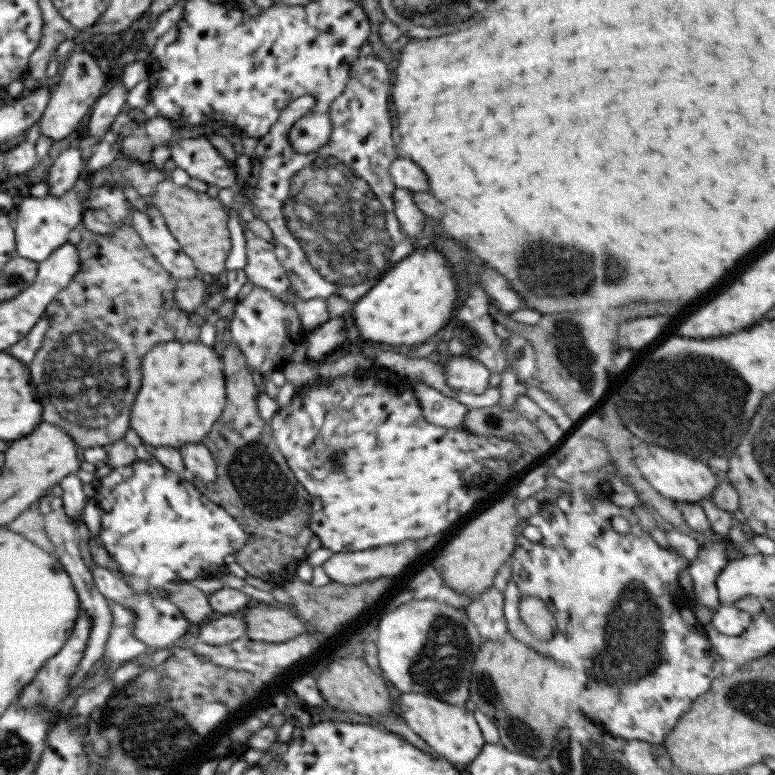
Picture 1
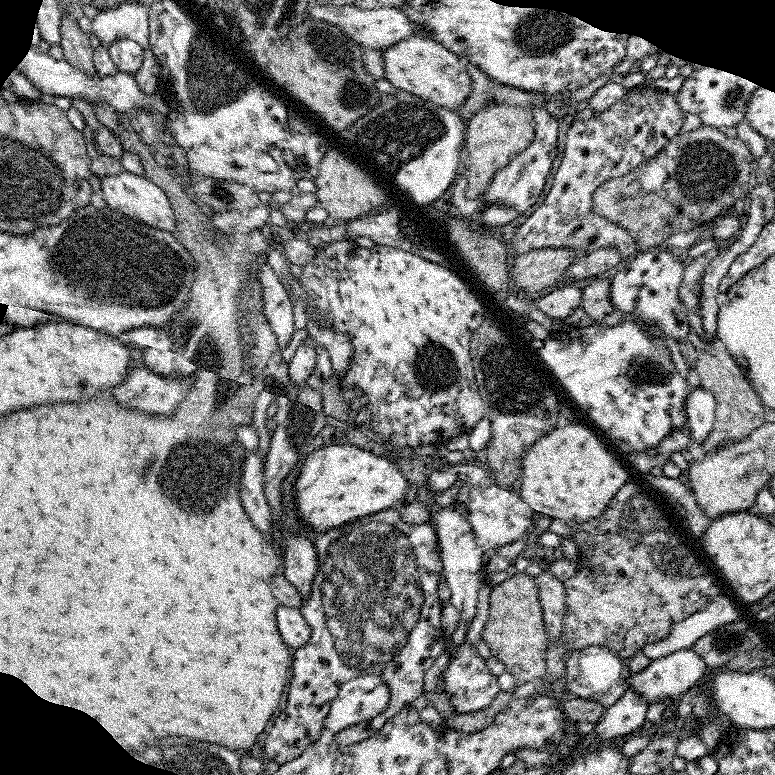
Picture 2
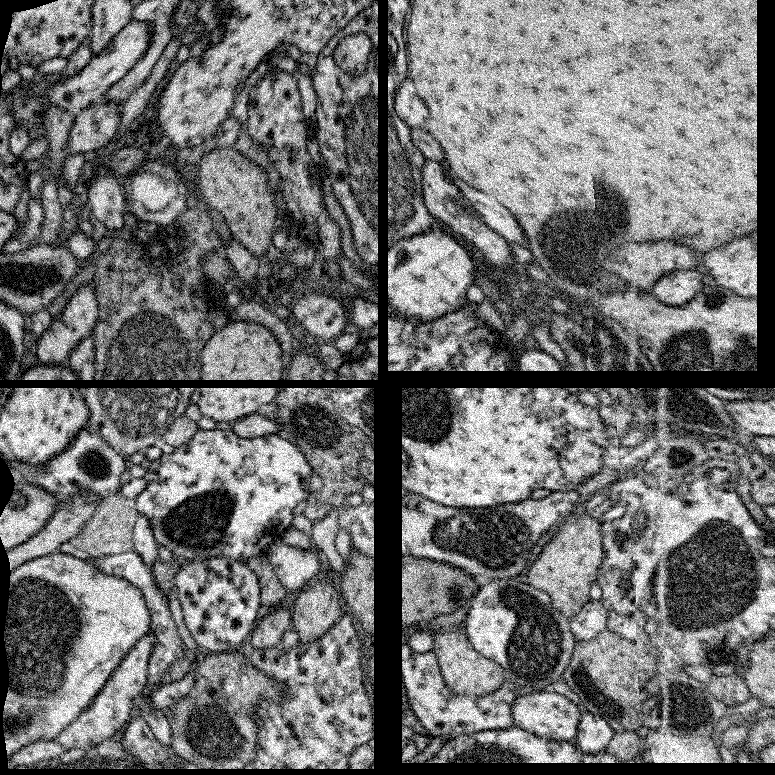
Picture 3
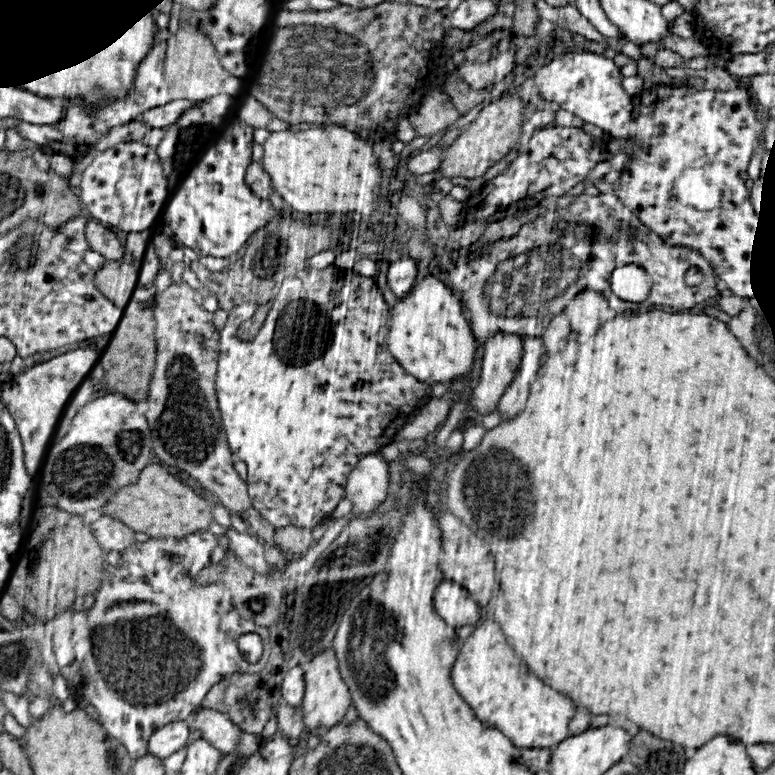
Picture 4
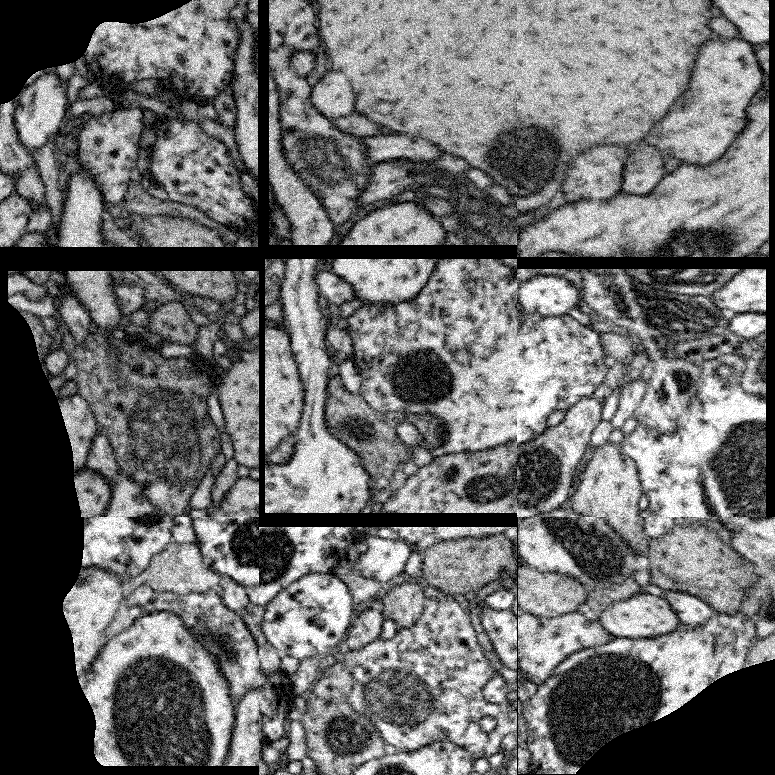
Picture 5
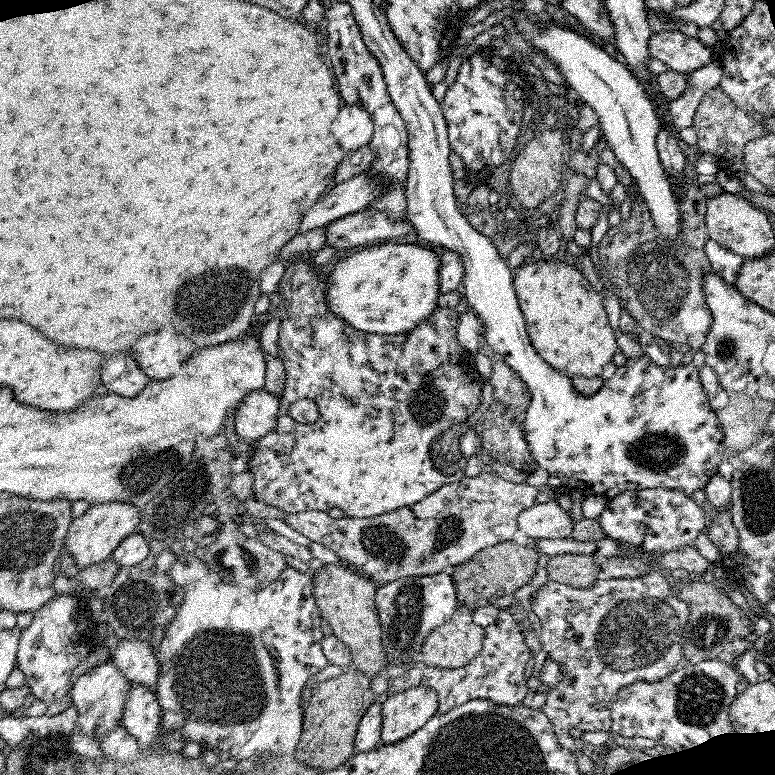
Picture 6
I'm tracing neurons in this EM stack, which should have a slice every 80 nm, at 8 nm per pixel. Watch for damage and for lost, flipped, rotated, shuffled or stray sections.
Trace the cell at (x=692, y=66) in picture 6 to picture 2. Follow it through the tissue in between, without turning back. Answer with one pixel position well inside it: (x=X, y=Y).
(x=591, y=774)

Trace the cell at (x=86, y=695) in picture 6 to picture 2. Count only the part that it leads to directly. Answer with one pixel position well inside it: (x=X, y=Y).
(x=127, y=56)

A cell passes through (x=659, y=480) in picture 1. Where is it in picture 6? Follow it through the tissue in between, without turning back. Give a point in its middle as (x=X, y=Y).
(x=89, y=539)

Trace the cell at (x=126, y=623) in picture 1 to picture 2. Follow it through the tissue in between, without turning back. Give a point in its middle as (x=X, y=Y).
(x=689, y=292)

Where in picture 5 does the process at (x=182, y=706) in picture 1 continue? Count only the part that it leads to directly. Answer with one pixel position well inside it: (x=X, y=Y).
(x=339, y=739)

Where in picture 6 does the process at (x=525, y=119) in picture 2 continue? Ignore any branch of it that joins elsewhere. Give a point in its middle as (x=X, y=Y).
(x=458, y=642)

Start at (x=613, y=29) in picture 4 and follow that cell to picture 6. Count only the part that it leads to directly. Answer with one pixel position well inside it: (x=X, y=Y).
(x=708, y=10)

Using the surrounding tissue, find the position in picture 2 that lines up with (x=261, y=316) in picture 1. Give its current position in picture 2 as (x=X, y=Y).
(x=493, y=521)

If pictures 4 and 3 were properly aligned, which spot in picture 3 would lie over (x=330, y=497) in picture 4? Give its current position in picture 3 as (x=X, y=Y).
(x=588, y=415)

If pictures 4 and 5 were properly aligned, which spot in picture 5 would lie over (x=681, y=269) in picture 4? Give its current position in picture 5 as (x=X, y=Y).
(x=277, y=18)

